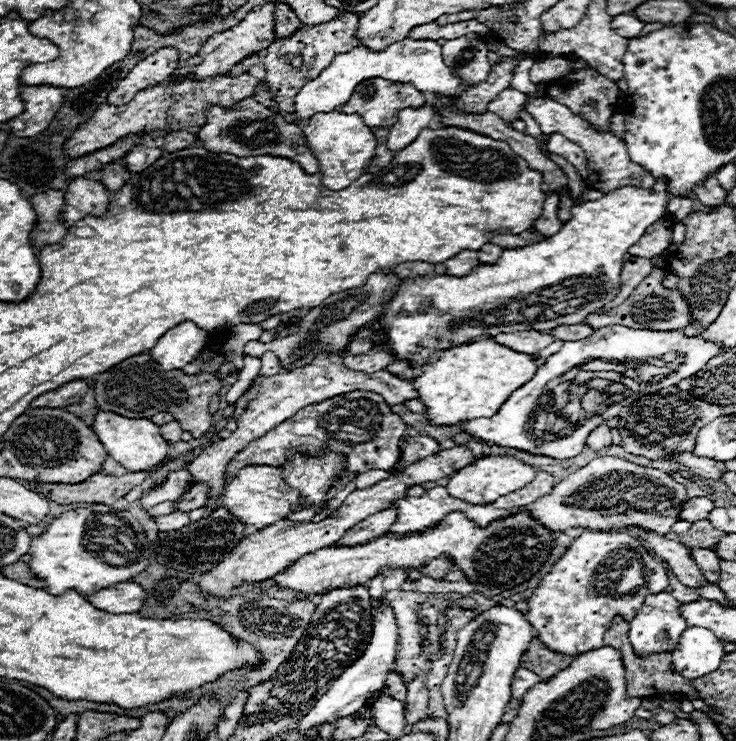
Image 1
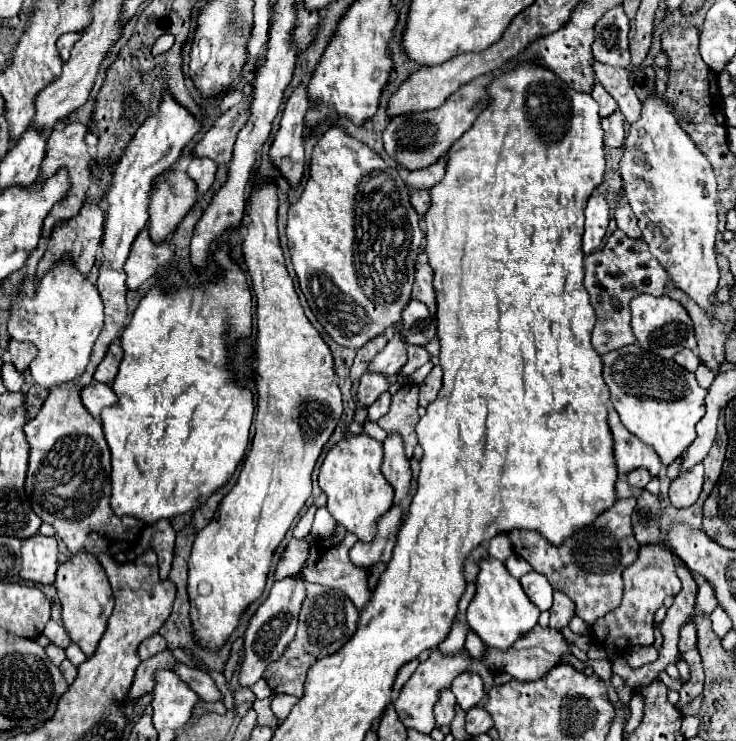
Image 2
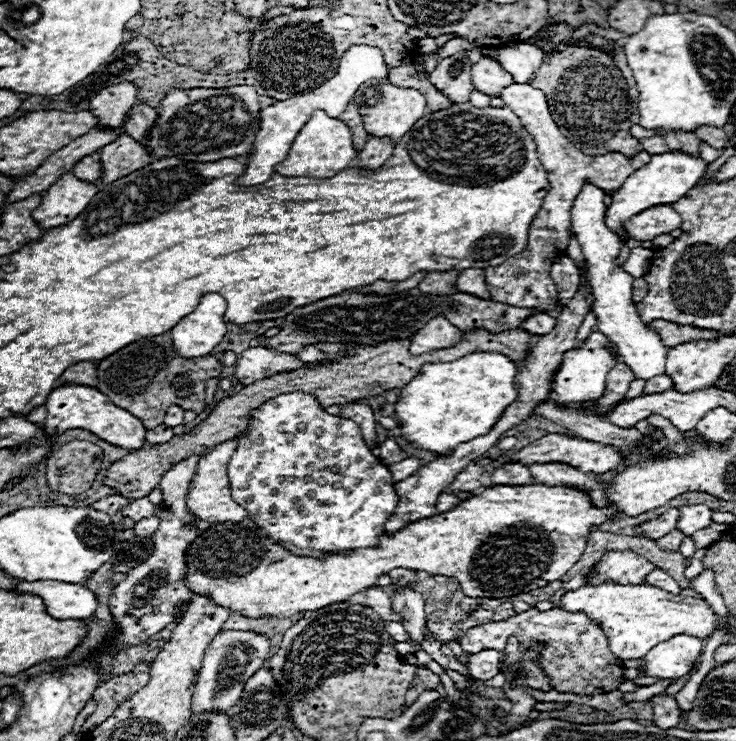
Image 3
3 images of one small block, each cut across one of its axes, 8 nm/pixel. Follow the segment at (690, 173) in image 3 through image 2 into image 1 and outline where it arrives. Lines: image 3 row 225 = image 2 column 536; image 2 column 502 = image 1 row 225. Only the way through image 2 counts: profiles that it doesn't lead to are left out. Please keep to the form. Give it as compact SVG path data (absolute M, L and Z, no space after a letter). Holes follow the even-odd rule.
M656 178L654 188L638 188L638 186L622 186L604 194L600 200L586 202L582 206L572 206L570 222L562 224L562 230L542 242L532 246L524 246L520 250L504 250L500 260L494 266L478 266L472 274L456 278L456 276L434 276L434 278L408 278L404 280L396 298L392 298L384 306L386 314L386 328L388 328L388 344L396 352L400 360L410 360L414 356L414 364L424 366L428 358L438 352L446 350L452 344L462 344L466 338L476 338L480 334L500 334L504 330L538 330L546 332L560 324L582 324L582 320L604 308L620 290L620 272L622 272L622 258L632 244L640 240L644 230L652 226L666 214L666 206L670 200L668 180ZM568 278L580 278L580 286L572 290L572 298L568 294L560 298L552 308L544 308L542 288L560 286Z

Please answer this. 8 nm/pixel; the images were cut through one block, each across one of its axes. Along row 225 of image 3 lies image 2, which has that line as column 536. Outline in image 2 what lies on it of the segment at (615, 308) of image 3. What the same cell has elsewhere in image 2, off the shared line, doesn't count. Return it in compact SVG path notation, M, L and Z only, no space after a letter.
M528 572L520 578L520 584L526 592L526 596L540 608L540 610L550 610L552 606L552 586L546 576L538 572Z

